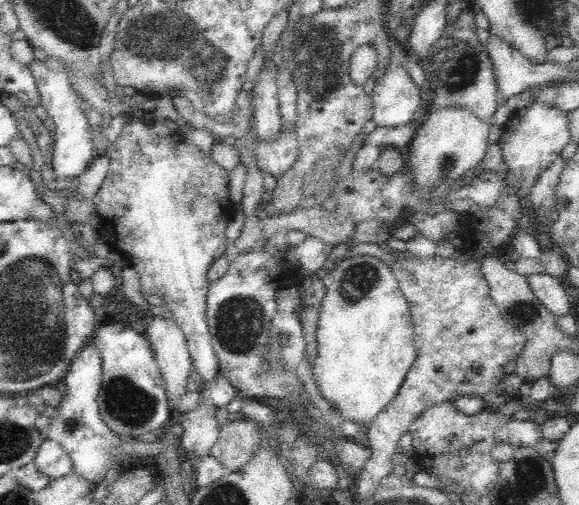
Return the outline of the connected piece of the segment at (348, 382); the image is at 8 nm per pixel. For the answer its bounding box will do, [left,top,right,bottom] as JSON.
[310,254,417,430]

